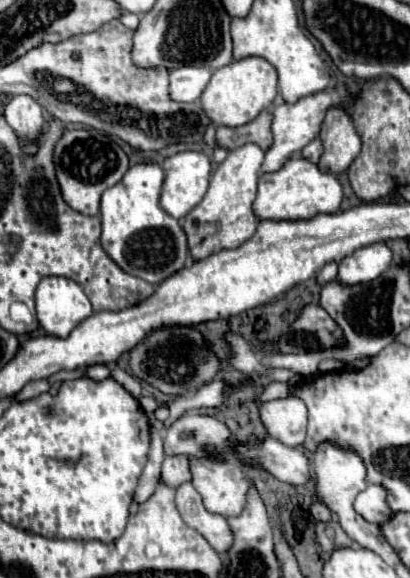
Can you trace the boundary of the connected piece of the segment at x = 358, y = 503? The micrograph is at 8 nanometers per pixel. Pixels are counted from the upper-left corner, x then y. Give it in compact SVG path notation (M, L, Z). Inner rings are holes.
M368 485L364 491L360 491L354 501L354 511L374 525L382 525L394 515L386 503L386 489L382 485Z

